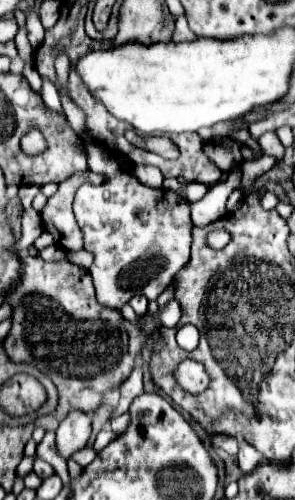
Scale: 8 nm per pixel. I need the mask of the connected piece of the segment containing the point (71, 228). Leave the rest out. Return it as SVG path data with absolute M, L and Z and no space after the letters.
M90 170L74 174L72 178L68 178L60 184L58 192L52 198L48 198L48 204L42 210L44 228L54 236L54 240L60 248L70 250L70 252L84 248L84 238L82 238L80 228L74 222L74 212L72 212L74 194L76 194L78 186L82 186L84 182L98 184L100 176Z

